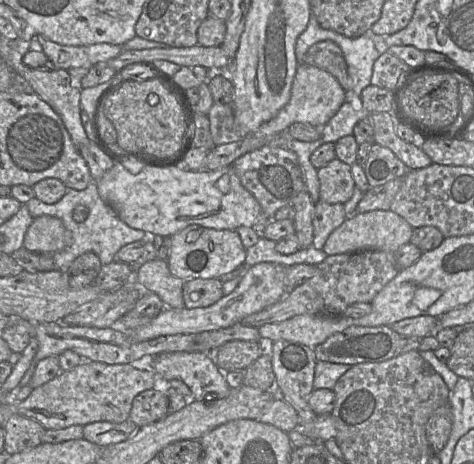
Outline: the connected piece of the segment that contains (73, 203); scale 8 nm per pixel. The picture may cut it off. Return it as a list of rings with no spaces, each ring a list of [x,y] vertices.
[[[92,180],[83,190],[68,189],[65,195],[54,204],[47,204],[33,197],[25,203],[30,215],[34,218],[50,215],[62,220],[66,230],[71,234],[71,243],[61,251],[52,254],[55,270],[67,271],[71,263],[86,252],[94,252],[102,265],[114,261],[115,254],[124,245],[151,239],[152,234],[134,229],[124,223],[116,212],[100,197],[97,183]]]

